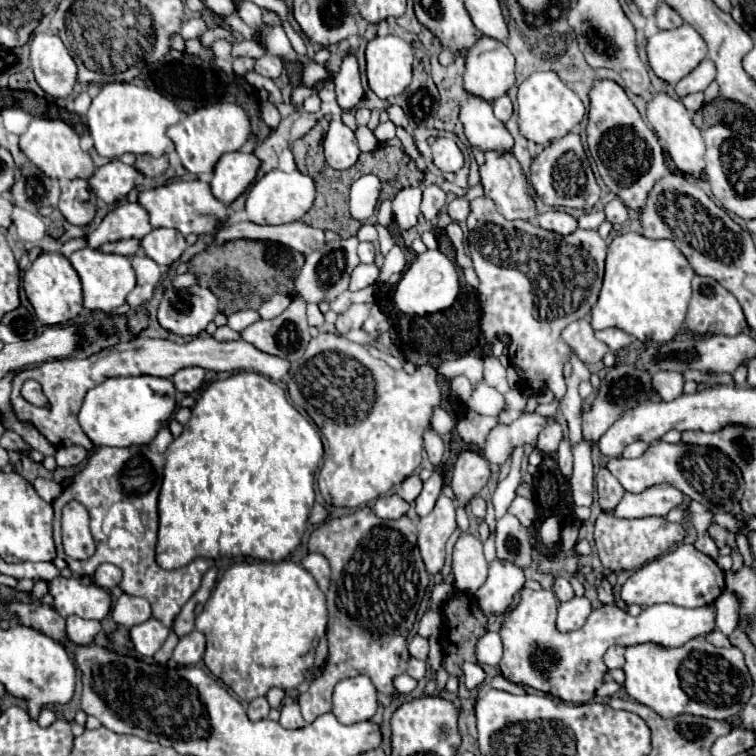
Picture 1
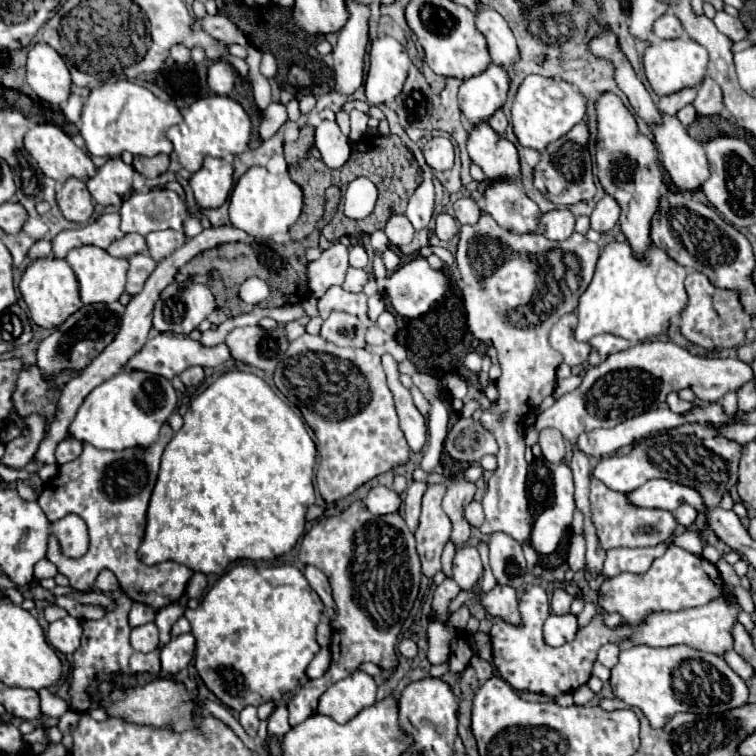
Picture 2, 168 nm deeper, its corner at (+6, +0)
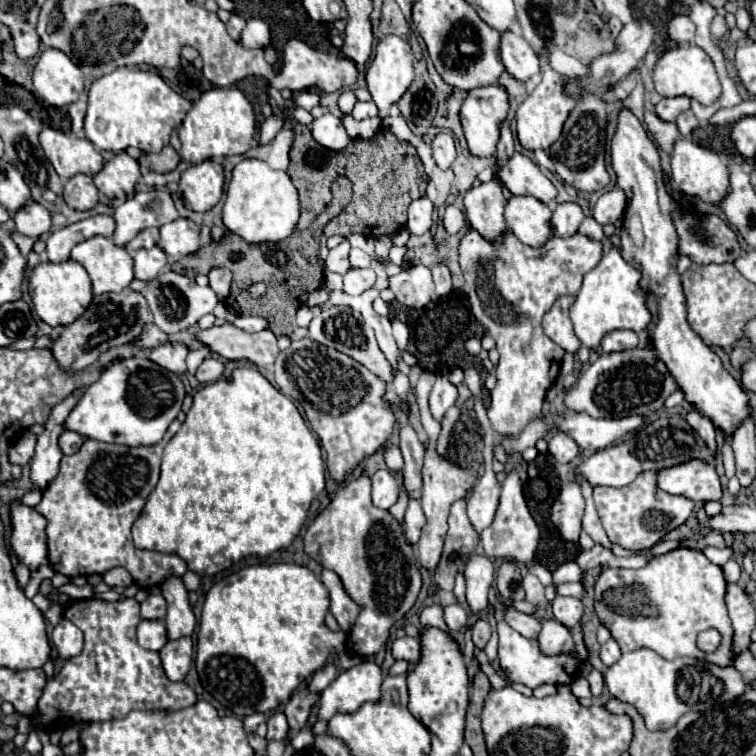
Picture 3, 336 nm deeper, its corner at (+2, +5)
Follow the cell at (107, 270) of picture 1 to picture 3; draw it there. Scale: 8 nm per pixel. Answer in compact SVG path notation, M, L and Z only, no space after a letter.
M92 237L72 249L72 259L80 263L94 287L94 295L120 293L134 279L132 257L126 249L118 249L108 237Z

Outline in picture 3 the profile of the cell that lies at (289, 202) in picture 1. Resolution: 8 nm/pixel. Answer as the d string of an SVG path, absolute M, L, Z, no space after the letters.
M244 159L234 167L222 207L222 221L226 229L248 243L278 243L292 235L298 215L298 193L286 171L274 171L260 159Z

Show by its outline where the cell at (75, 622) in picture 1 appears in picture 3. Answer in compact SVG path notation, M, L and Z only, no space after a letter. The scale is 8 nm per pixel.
M62 619L52 631L52 643L62 659L72 659L82 651L84 637L74 623L70 623L68 619Z

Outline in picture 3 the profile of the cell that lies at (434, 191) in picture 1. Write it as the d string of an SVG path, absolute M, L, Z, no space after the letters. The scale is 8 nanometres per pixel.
M420 197L408 205L408 221L404 227L410 231L410 235L424 235L432 227L432 213L434 207L430 199Z

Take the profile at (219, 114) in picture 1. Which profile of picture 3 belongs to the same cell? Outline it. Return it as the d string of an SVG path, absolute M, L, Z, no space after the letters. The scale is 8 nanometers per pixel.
M214 87L194 103L194 107L188 113L188 119L192 125L180 125L180 157L186 163L202 163L206 159L214 157L228 157L228 155L244 155L252 143L254 143L254 131L256 131L256 121L254 121L253 106L244 97L244 93L236 87L224 89L224 87Z

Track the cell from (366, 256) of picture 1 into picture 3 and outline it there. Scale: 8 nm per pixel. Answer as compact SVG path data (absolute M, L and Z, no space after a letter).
M352 249L350 251L350 265L352 267L370 267L370 263L372 263L372 259L364 253L364 251L360 251L360 249Z

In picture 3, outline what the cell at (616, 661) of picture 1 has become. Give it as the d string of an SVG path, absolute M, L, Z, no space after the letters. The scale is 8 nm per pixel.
M608 639L602 647L600 647L600 659L602 659L602 663L606 665L606 667L610 667L610 665L614 665L618 659L620 659L620 647L618 647L618 643L614 641L614 639Z

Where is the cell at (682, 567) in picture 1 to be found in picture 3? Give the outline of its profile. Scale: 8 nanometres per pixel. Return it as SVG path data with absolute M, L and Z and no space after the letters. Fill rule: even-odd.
M678 547L670 553L664 553L660 557L654 557L646 567L642 569L618 569L618 567L604 567L598 581L596 581L596 595L594 595L594 607L600 623L610 629L612 637L620 645L622 651L636 651L636 649L652 649L664 659L678 659L678 657L694 657L704 659L708 663L714 663L718 667L734 665L734 651L732 651L732 623L726 611L724 595L726 595L726 579L718 565L706 559L702 551ZM634 587L644 589L644 601L636 601L630 595L630 589ZM622 599L626 607L638 609L644 603L642 613L636 613L632 617L618 615L614 611L614 605ZM706 629L718 629L722 633L722 645L716 653L706 655L696 647L696 635Z

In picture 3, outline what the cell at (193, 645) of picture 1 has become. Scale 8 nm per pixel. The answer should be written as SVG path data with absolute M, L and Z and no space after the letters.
M191 637L168 641L160 649L160 659L170 681L182 681L186 677L192 665L192 651L194 651L194 645L192 645Z

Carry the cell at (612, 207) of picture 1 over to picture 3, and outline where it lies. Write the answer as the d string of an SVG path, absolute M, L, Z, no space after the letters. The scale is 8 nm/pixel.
M614 187L612 191L604 193L598 203L594 205L592 217L600 223L600 225L608 225L608 223L618 223L624 217L626 211L626 195L622 193L620 187Z

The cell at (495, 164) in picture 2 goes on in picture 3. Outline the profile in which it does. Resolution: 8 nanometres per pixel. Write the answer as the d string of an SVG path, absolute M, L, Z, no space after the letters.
M514 153L500 169L500 179L512 195L532 195L542 203L552 203L556 189L552 181L526 155Z

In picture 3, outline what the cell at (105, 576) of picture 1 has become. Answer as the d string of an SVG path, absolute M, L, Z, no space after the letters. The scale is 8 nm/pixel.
M114 567L108 573L104 573L104 583L108 583L110 587L116 587L116 589L126 589L134 583L134 579L124 567Z

